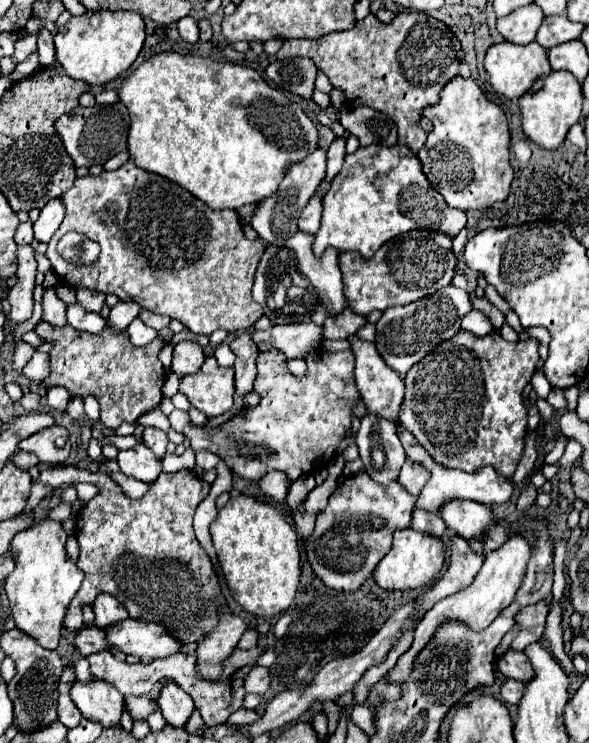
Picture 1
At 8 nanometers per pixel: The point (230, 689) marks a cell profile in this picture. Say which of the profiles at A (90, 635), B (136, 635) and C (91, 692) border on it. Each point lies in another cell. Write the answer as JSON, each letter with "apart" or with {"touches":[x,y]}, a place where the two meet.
{"A":{"touches":[97,652]},"B":{"touches":[168,655]},"C":{"touches":[110,683]}}

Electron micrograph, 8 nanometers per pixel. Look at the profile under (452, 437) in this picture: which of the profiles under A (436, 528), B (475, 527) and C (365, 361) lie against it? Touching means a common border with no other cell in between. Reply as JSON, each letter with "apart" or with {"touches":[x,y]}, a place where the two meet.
{"A":"apart","B":"apart","C":{"touches":[402,399]}}

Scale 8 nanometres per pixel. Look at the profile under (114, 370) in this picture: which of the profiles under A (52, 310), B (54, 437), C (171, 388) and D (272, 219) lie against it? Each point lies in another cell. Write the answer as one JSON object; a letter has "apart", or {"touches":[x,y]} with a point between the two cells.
{"A":{"touches":[52,325]},"B":"apart","C":{"touches":[162,385]},"D":"apart"}

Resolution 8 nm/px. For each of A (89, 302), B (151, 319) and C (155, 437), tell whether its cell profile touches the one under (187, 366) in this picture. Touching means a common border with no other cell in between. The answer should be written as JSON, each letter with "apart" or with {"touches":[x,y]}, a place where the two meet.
{"A":"apart","B":"apart","C":"apart"}

